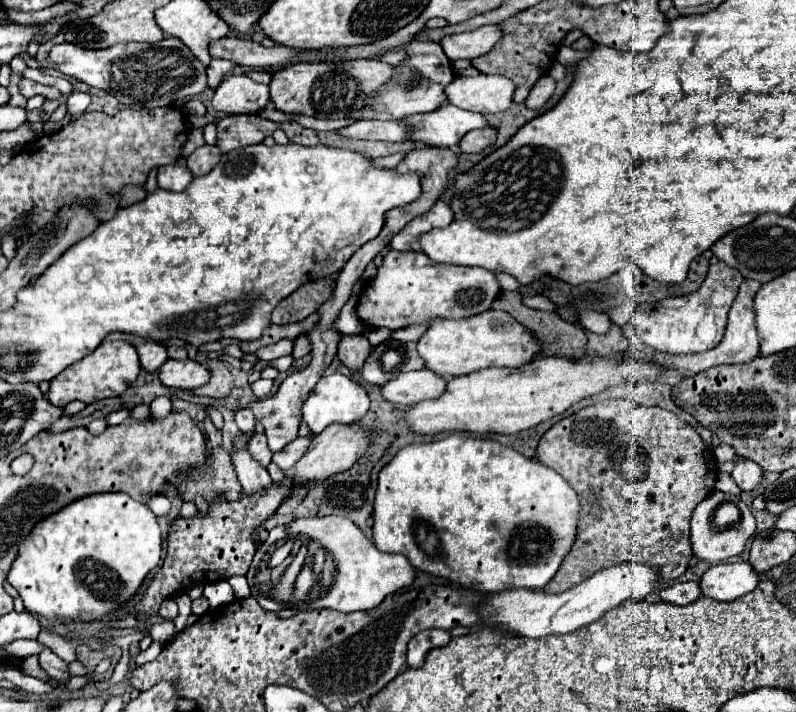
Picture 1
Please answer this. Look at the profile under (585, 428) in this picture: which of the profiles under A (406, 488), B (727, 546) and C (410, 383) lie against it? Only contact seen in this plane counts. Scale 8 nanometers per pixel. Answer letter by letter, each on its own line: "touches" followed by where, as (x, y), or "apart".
A: touches (578, 516)
B: touches (690, 520)
C: apart

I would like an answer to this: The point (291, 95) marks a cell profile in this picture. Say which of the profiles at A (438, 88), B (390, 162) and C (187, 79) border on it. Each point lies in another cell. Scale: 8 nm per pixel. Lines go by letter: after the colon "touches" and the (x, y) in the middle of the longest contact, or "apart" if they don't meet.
A: touches (374, 94)
B: apart
C: apart

